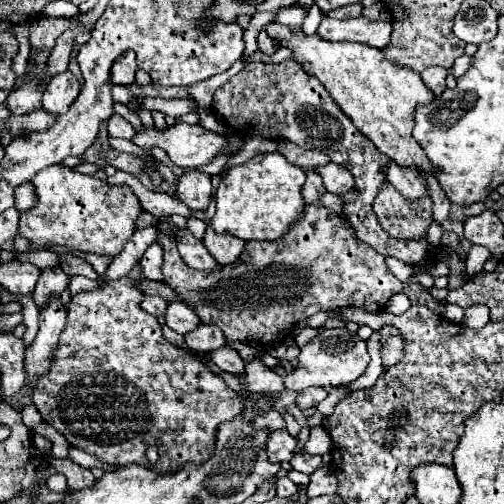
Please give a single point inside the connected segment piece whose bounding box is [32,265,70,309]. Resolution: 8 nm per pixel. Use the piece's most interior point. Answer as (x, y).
(53, 281)

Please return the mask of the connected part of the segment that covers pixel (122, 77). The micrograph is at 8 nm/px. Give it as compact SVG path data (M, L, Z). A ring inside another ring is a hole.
M126 51L116 57L112 69L110 69L110 79L114 85L132 85L134 83L134 73L136 73L136 53Z

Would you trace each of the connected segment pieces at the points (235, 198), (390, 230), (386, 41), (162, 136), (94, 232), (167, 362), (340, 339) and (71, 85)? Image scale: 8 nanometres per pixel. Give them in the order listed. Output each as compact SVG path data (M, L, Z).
M260 153L250 161L228 169L216 189L216 215L210 221L216 233L232 233L238 239L278 239L288 227L300 219L304 211L302 185L304 169L286 161L280 153Z
M384 181L372 207L382 229L392 237L422 239L432 223L432 199L426 195L418 201L410 201L402 197L390 181Z
M363 16L342 20L322 17L318 35L328 41L352 41L386 49L390 45L392 23L386 19L369 20Z
M174 123L174 125L168 125L164 129L156 129L156 127L142 127L136 131L136 135L132 137L132 143L138 145L140 149L148 151L152 147L160 147L174 165L178 167L186 167L186 169L192 169L192 167L200 167L200 165L206 165L208 161L212 161L212 157L226 145L226 137L218 135L218 133L212 133L200 125L188 125L188 123Z
M54 165L36 173L32 185L38 193L38 205L20 215L18 229L22 237L34 243L32 249L44 249L46 243L54 243L74 251L116 257L130 241L134 223L142 213L140 201L130 187L110 187L106 181L76 173L64 165Z
M136 265L126 277L102 281L94 291L72 295L68 303L68 321L54 349L50 371L38 377L32 401L44 421L60 431L70 445L96 455L102 463L140 463L150 467L146 449L156 445L158 461L150 469L174 473L182 463L202 465L202 461L210 461L210 453L214 453L214 433L222 421L230 421L230 417L242 413L242 397L228 389L196 355L164 339L158 319L138 305L144 295L132 283L142 277L142 269Z
M336 327L336 329L324 329L318 333L310 343L306 343L300 349L298 355L298 367L292 369L292 373L284 379L286 389L290 391L304 391L308 387L338 387L338 385L348 385L356 381L368 367L370 355L366 351L366 343L346 327Z
M70 71L58 73L52 77L50 85L44 91L44 109L58 117L66 113L66 109L74 103L78 93L80 93L78 79Z

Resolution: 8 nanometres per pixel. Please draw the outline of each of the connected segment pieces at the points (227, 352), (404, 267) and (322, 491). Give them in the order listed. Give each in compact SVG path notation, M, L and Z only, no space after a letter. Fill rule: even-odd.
M222 347L222 349L216 349L210 353L210 359L226 373L232 373L232 375L238 375L238 373L244 373L244 361L240 359L240 355L230 349L230 347Z
M386 257L386 264L391 273L400 281L405 282L413 276L413 267L392 257Z
M322 467L310 475L310 485L308 485L308 497L318 497L318 495L328 495L336 493L336 477L332 475L330 469Z

